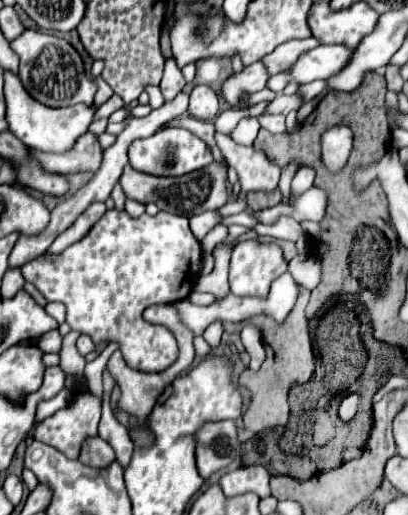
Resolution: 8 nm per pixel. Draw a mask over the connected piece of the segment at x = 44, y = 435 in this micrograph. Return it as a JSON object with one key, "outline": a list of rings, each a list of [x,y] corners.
{"outline":[[[77,392],[69,408],[55,412],[35,428],[35,438],[57,448],[67,458],[77,458],[81,442],[97,434],[101,418],[101,402],[89,392]]]}

